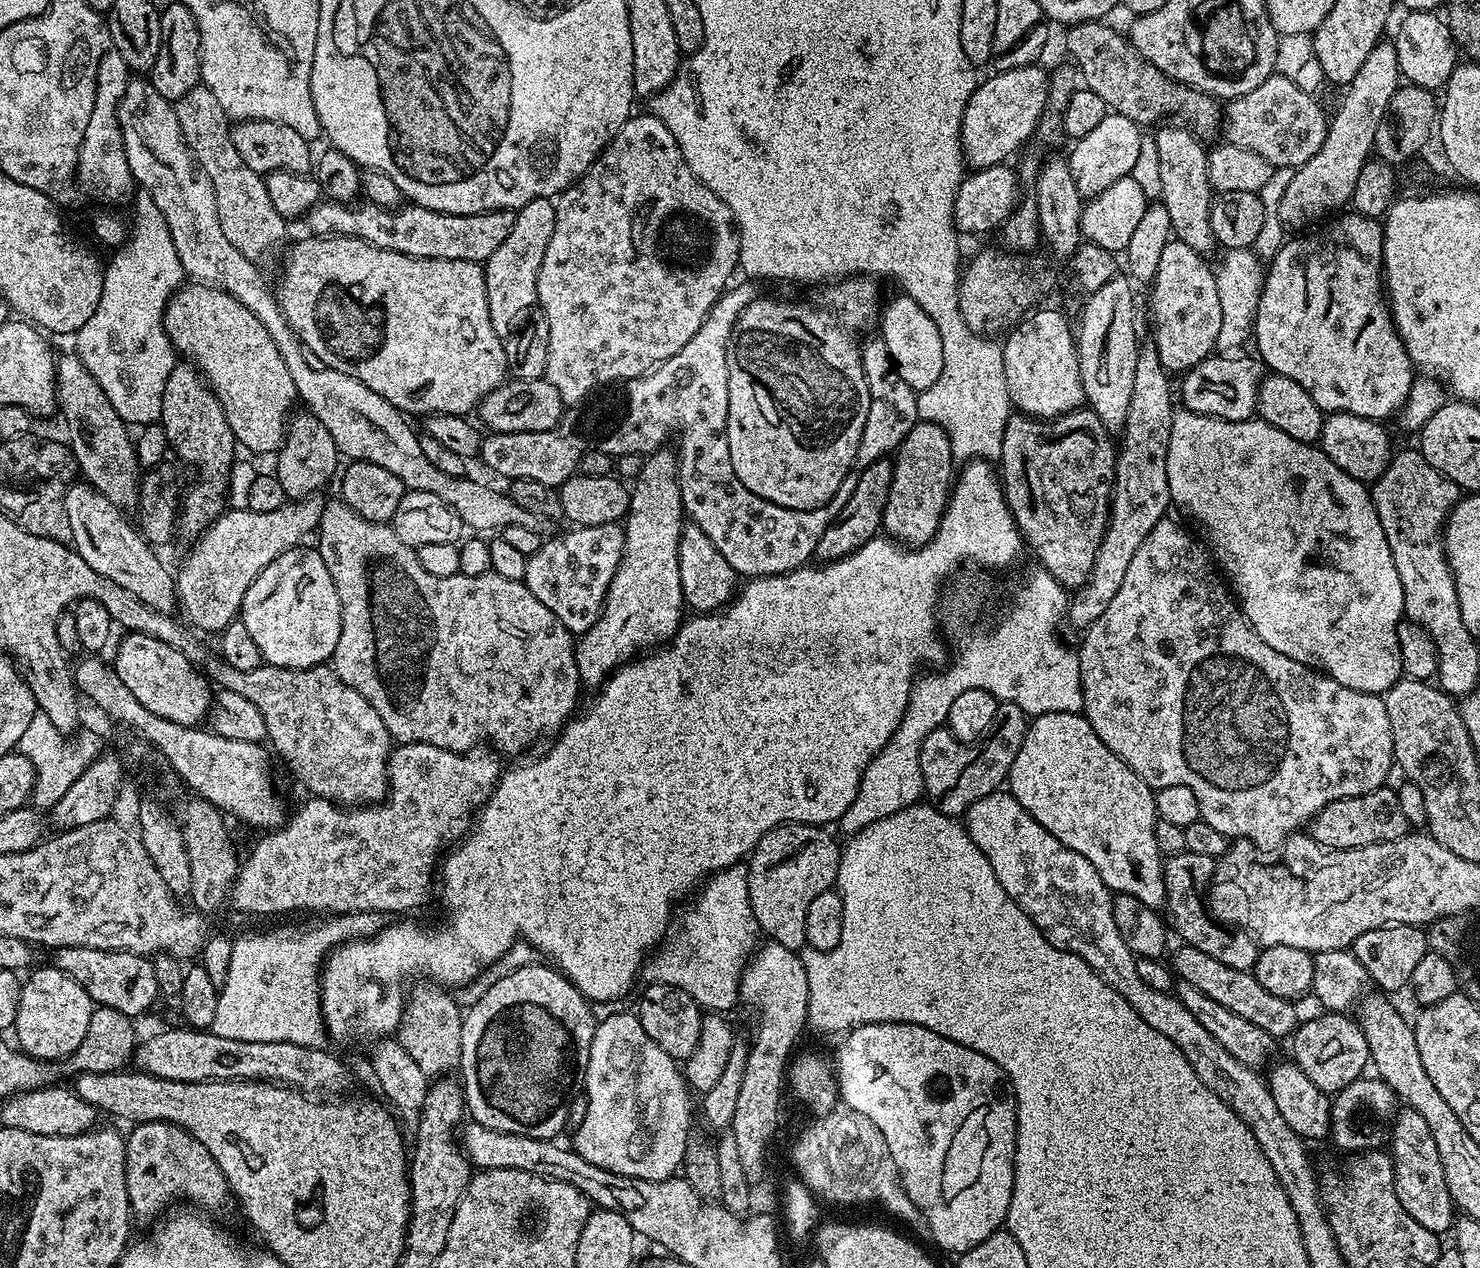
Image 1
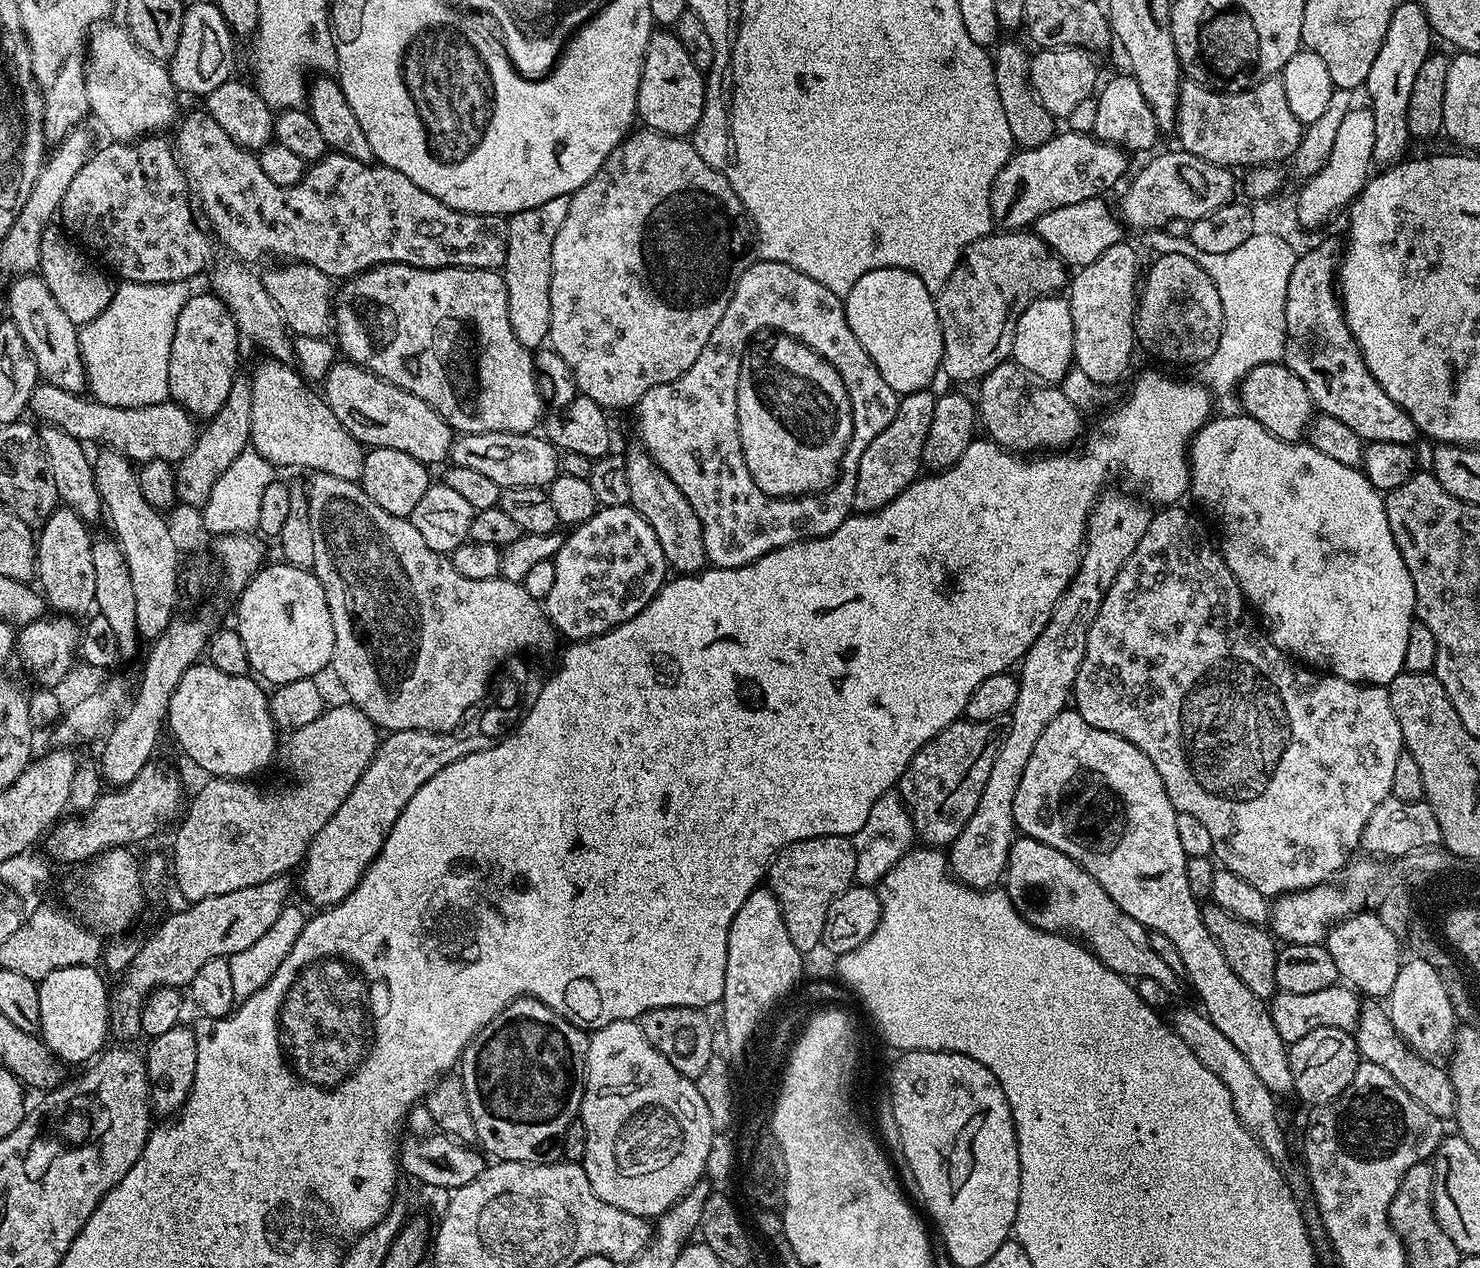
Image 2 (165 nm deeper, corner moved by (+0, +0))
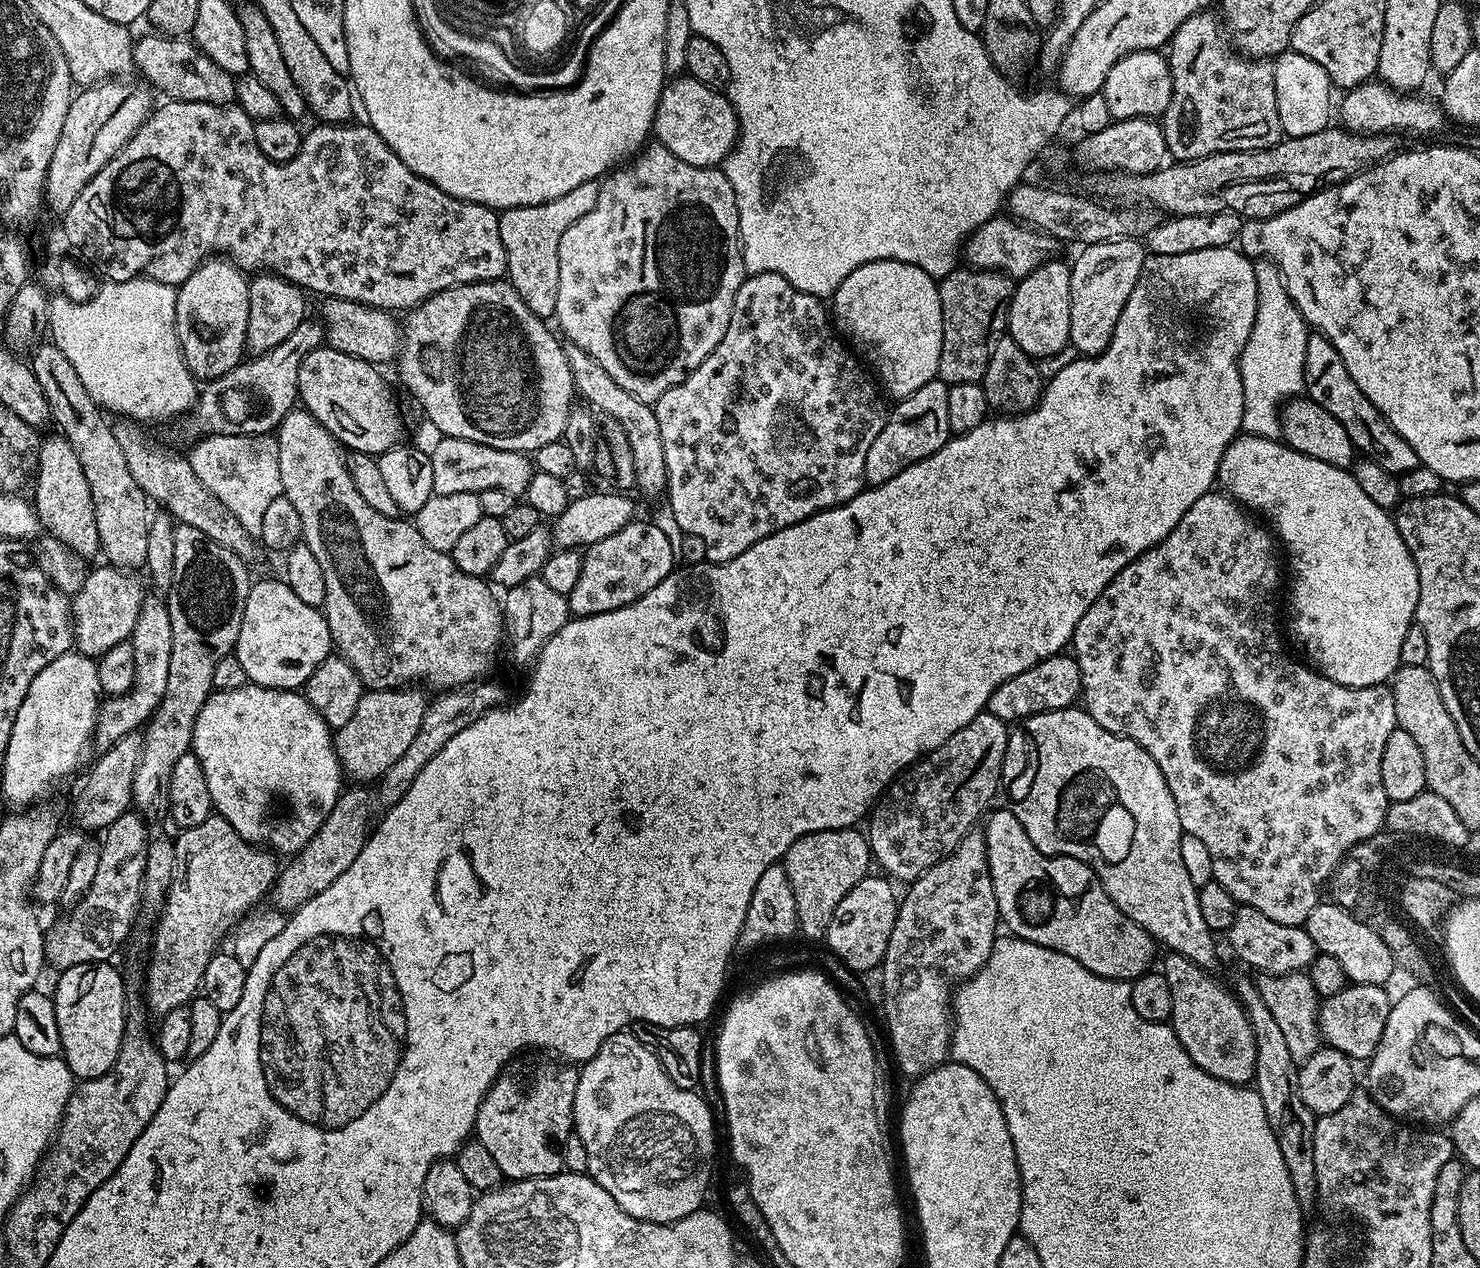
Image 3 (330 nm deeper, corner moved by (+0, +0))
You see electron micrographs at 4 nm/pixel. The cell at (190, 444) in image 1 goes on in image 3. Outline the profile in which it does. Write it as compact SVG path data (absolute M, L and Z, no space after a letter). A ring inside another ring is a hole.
M209 258L196 267L194 274L190 274L190 278L186 278L184 284L176 288L176 333L178 334L178 342L180 349L184 355L186 366L190 370L190 374L195 376L197 381L207 382L218 378L222 374L226 374L230 370L234 370L234 366L238 366L246 356L246 318L250 318L250 298L248 297L249 277L245 275L241 269L237 268L231 260L227 258Z

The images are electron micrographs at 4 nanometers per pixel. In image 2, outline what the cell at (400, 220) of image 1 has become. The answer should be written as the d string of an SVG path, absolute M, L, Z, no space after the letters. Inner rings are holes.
M199 111L190 113L185 120L183 117L175 125L176 156L180 159L180 164L176 161L176 156L172 153L171 146L168 145L167 135L164 134L145 136L135 142L108 142L105 148L97 147L92 155L88 157L88 161L82 166L82 170L78 170L74 182L70 182L70 187L66 190L66 198L62 198L58 216L59 219L64 219L65 225L63 224L63 227L73 237L80 236L81 241L79 240L79 243L89 253L97 252L121 276L119 278L121 281L133 284L169 284L179 280L188 282L191 281L191 276L196 276L204 267L206 267L205 269L209 267L208 240L200 233L199 226L192 221L192 208L188 205L187 198L180 193L180 168L184 171L185 178L190 183L196 184L196 196L200 199L200 204L204 207L204 212L208 215L208 220L212 223L212 228L216 231L217 238L236 255L233 257L240 262L253 262L252 260L260 260L263 256L277 256L277 261L280 262L296 261L314 266L318 270L322 270L322 274L326 274L329 278L357 276L360 272L377 268L380 264L409 264L415 268L503 269L506 262L506 250L508 249L508 222L505 217L483 216L473 212L454 210L450 206L446 206L438 198L434 198L434 194L426 194L426 190L422 190L422 186L414 186L414 182L410 182L410 178L406 178L406 174L398 174L398 170L387 168L385 164L379 162L363 164L361 160L350 158L345 152L329 151L327 156L315 161L305 171L304 177L294 186L274 186L274 182L270 182L270 178L266 178L266 174L262 170L259 155L255 151L238 146L234 142L234 138L230 138L230 134L226 134L226 130L222 130L222 126L218 126L218 122L214 122L214 118L208 116L207 111Z

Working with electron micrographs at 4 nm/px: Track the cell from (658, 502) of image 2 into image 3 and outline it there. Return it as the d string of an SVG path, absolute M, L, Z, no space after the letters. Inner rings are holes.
M564 344L566 362L570 366L572 382L577 393L584 395L583 403L591 406L597 413L612 416L622 430L626 430L626 442L630 442L630 450L634 456L634 474L636 475L636 488L644 496L665 495L668 487L668 471L666 470L666 456L662 450L662 430L658 430L656 409L651 404L642 402L630 394L630 390L622 390L586 350L576 344Z

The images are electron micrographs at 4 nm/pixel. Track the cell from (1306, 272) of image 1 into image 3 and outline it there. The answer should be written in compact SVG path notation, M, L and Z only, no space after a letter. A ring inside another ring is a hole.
M1309 335L1306 354L1308 357L1304 367L1304 386L1307 399L1318 402L1318 406L1322 406L1326 414L1334 414L1334 418L1342 422L1357 453L1378 462L1382 470L1398 478L1421 465L1418 454L1414 454L1414 446L1410 446L1410 442L1406 442L1406 438L1402 438L1402 434L1398 434L1390 426L1390 422L1386 422L1386 418L1376 409L1374 402L1370 402L1370 398L1366 398L1362 390L1358 390L1354 378L1350 378L1350 370L1346 370L1346 362L1342 362L1342 358L1325 336Z

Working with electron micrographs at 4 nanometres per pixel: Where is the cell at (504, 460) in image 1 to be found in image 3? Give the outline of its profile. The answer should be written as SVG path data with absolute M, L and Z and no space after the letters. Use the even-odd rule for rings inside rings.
M440 436L437 441L437 444L430 448L435 495L467 492L479 494L482 490L506 490L520 498L527 493L534 464L525 453L498 450L482 442L470 442L466 438L453 436Z

